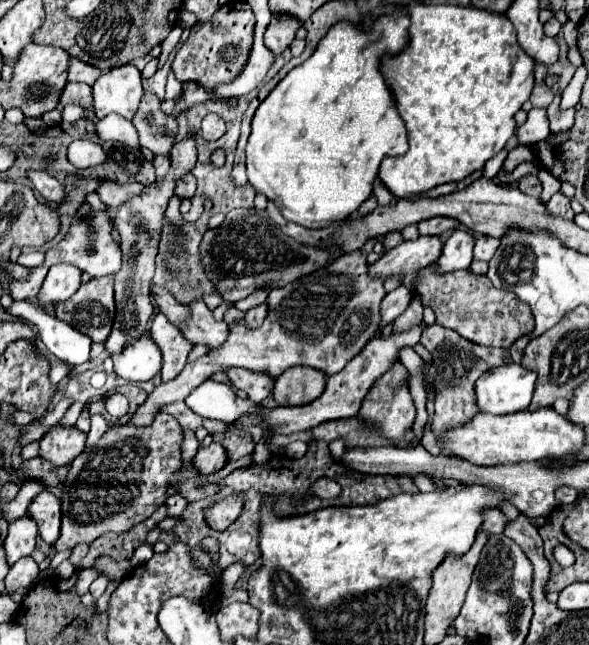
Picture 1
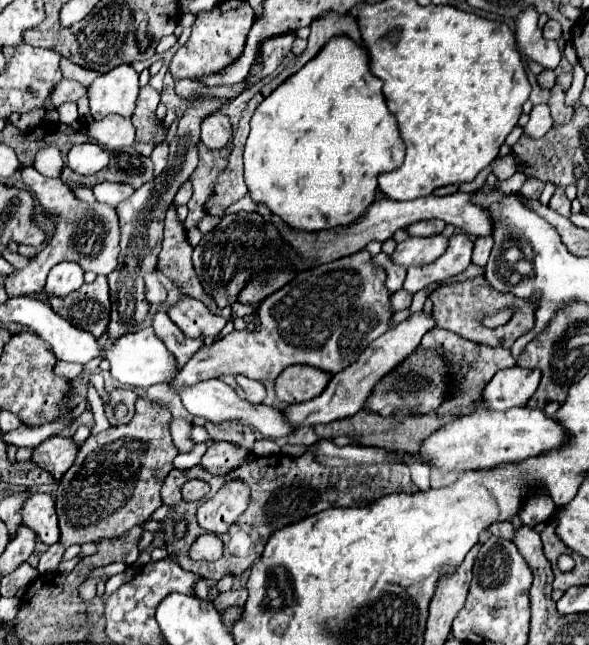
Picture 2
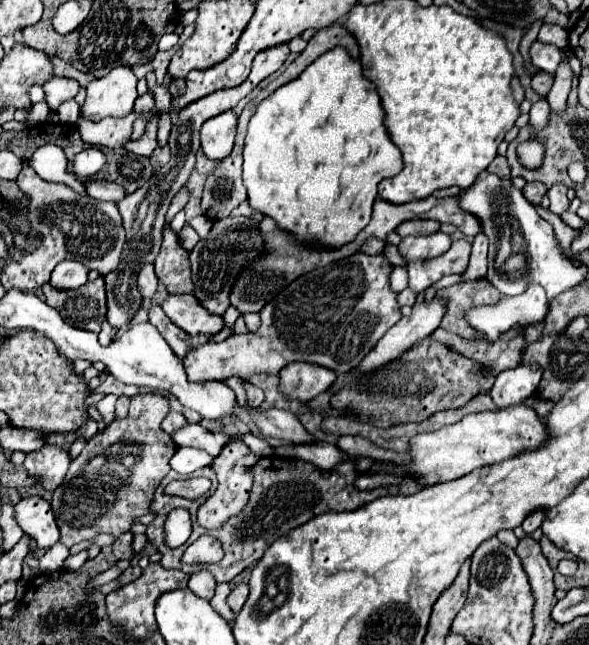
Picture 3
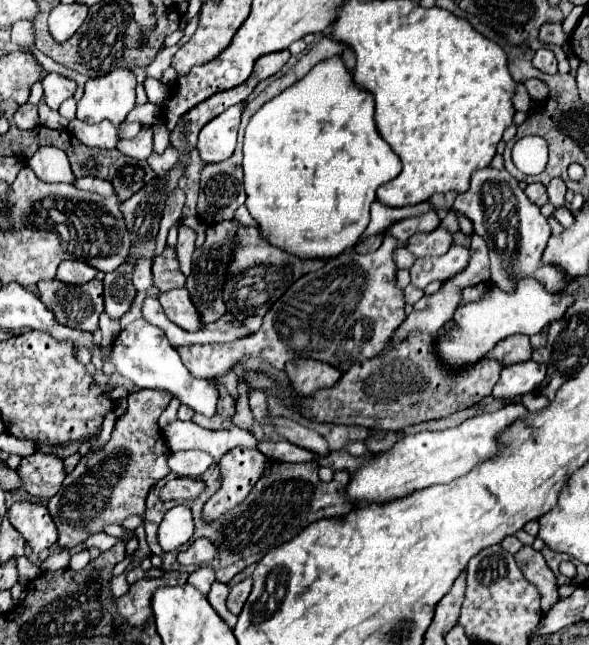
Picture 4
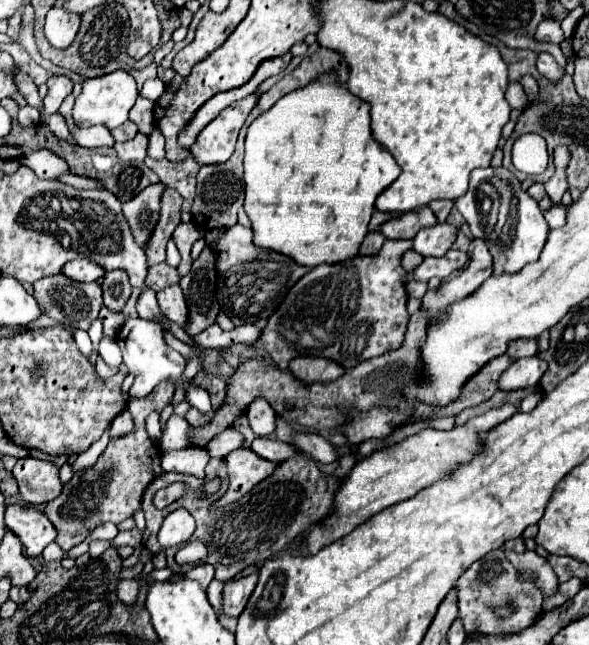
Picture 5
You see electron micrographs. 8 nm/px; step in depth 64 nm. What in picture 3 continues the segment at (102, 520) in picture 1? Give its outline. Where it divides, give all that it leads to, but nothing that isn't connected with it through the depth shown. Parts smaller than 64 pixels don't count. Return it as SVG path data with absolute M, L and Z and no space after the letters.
M160 392L136 394L132 396L126 418L114 420L104 432L86 442L82 454L70 464L64 484L56 488L50 502L64 546L72 548L104 532L118 538L122 532L128 532L136 516L148 514L152 492L170 472L168 462L176 452L170 436L160 426L168 408L168 396Z

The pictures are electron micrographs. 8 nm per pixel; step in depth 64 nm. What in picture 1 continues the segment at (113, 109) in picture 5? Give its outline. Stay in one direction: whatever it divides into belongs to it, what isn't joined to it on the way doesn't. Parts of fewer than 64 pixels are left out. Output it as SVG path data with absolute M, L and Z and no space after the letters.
M134 64L116 66L94 82L92 92L96 118L104 118L110 112L116 112L126 120L132 120L144 94L140 70Z

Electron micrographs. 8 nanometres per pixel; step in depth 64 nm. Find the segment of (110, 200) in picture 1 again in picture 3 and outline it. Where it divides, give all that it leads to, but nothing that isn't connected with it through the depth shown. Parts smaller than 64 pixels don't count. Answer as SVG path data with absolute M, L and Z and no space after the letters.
M90 180L90 182L84 182L84 188L92 198L100 198L100 200L120 202L126 196L126 192L118 188L118 184L108 180Z

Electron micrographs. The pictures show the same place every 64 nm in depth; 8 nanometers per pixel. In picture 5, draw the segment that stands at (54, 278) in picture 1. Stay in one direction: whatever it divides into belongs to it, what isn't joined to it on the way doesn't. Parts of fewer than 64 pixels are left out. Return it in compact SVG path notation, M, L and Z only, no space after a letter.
M82 258L82 260L72 260L68 262L62 272L70 278L70 280L76 280L76 282L96 282L104 276L104 268L100 264L94 264L92 260L88 258Z

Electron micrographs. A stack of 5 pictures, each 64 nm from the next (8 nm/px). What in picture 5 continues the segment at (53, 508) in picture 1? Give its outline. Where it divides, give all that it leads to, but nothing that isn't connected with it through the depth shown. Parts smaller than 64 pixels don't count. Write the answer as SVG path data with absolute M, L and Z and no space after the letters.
M16 504L8 506L4 520L6 528L20 538L26 556L40 556L42 550L56 538L52 522L36 508L24 508Z

